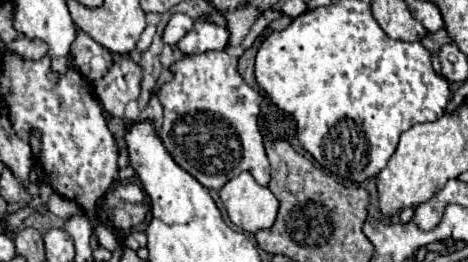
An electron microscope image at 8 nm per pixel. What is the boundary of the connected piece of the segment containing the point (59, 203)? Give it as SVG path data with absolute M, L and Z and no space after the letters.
M56 192L50 194L50 198L46 202L46 210L50 210L52 214L58 214L60 218L70 218L70 216L84 212L82 208L78 208L78 204L74 204L72 200L66 200L64 196L58 196Z

